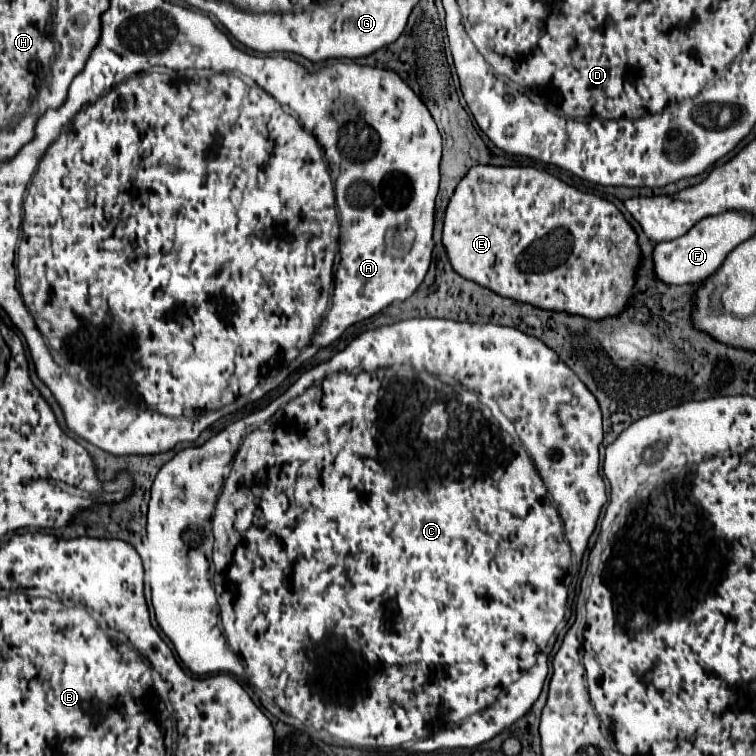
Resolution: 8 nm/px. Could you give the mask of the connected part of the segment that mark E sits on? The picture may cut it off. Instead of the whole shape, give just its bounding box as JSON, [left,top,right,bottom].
[442,166,642,320]

